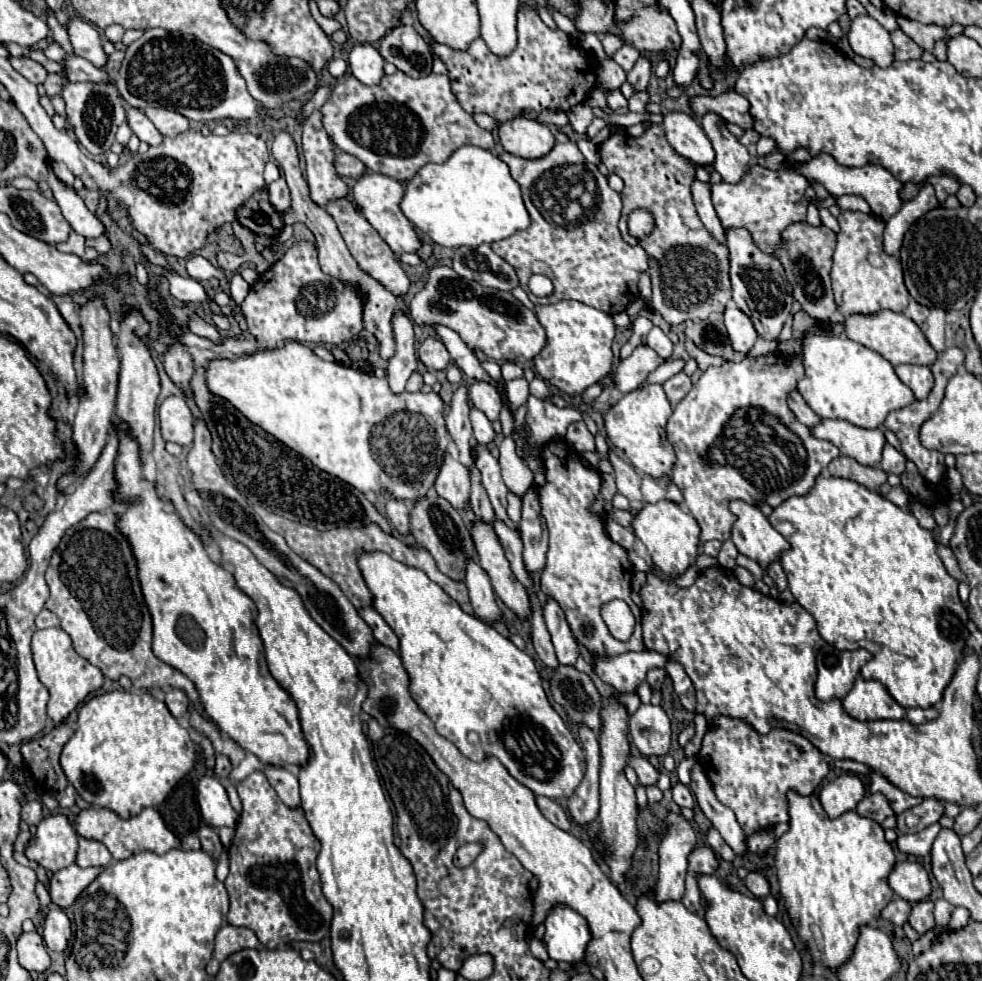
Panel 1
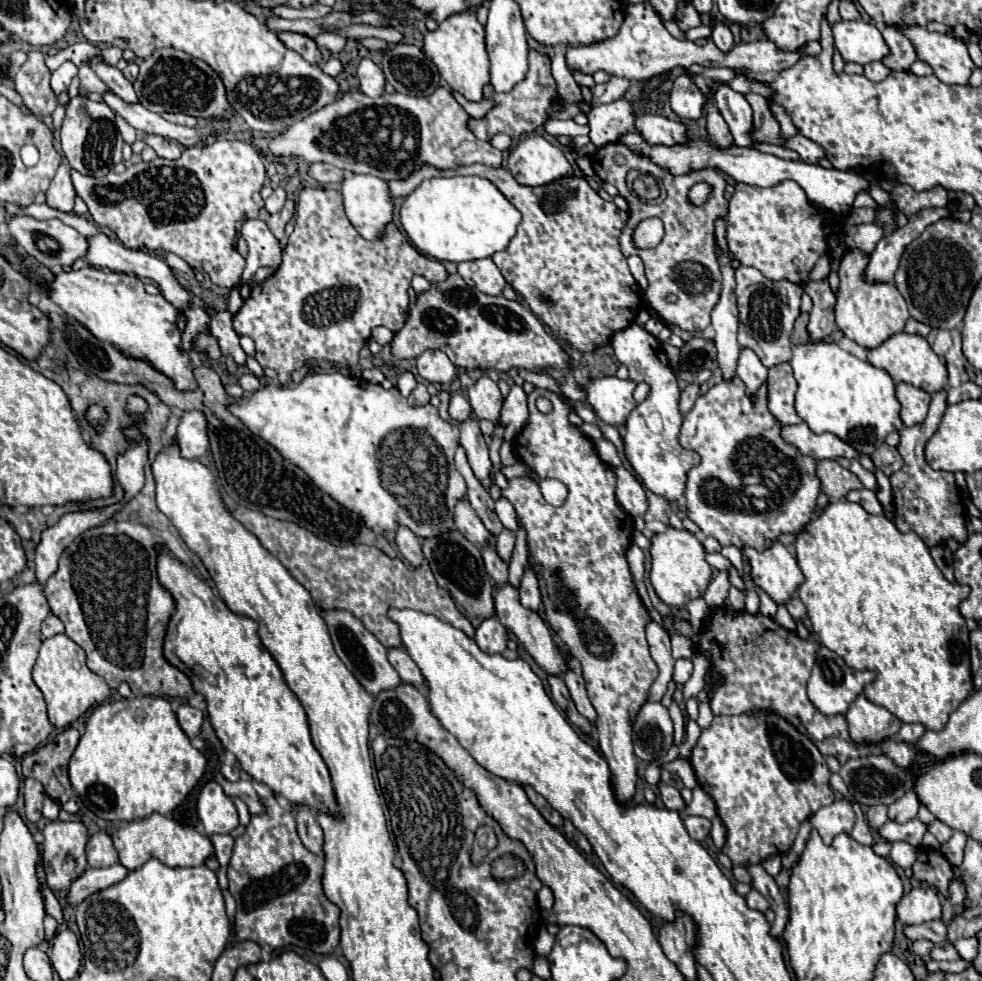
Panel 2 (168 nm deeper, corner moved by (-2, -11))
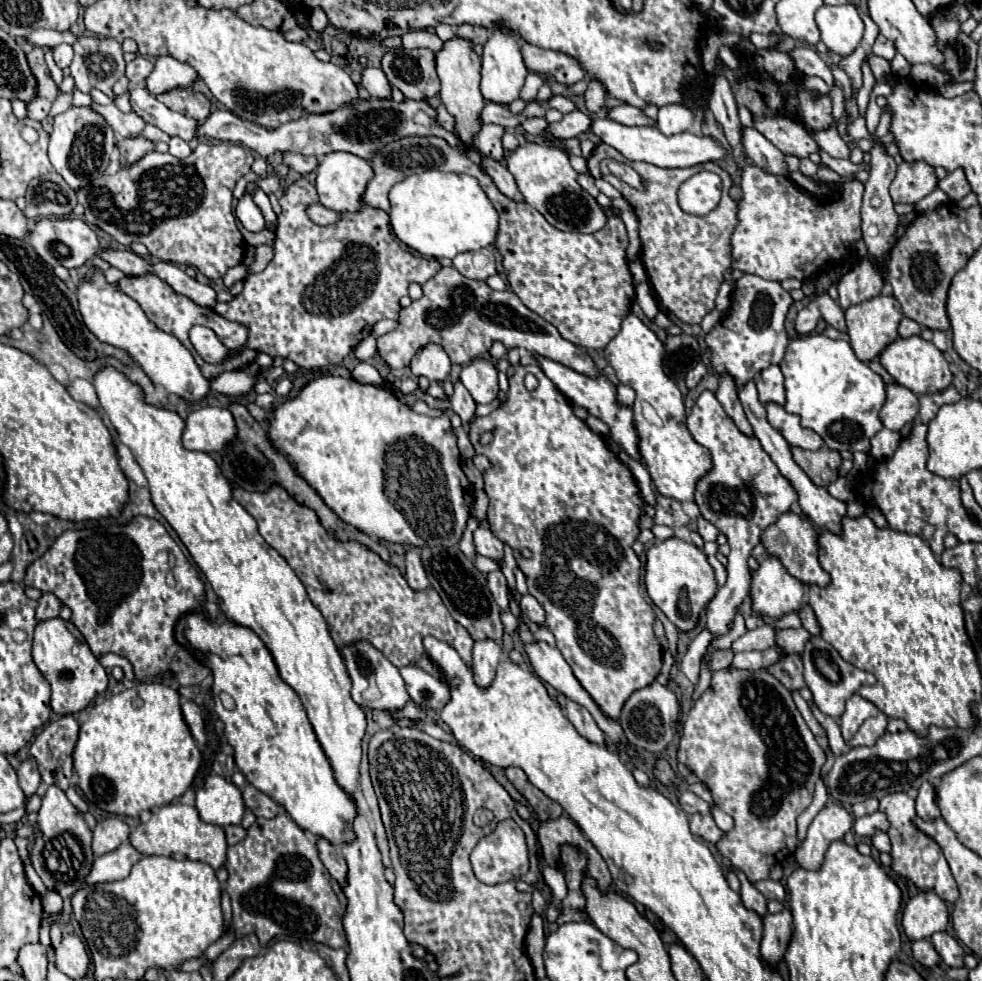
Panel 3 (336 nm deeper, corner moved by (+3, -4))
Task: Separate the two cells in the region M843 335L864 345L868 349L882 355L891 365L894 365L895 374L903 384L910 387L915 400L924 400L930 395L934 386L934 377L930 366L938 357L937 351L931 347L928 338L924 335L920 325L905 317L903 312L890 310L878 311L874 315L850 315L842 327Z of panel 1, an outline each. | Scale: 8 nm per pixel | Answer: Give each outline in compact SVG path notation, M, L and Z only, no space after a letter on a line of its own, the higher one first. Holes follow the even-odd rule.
M884 310L874 313L874 315L850 315L842 327L842 330L844 329L843 335L851 341L856 341L879 353L894 366L910 364L930 367L938 357L937 351L931 347L920 325L916 325L913 320L905 317L903 312Z
M901 364L894 366L895 374L903 384L910 387L915 400L924 400L930 395L934 386L934 377L930 367Z

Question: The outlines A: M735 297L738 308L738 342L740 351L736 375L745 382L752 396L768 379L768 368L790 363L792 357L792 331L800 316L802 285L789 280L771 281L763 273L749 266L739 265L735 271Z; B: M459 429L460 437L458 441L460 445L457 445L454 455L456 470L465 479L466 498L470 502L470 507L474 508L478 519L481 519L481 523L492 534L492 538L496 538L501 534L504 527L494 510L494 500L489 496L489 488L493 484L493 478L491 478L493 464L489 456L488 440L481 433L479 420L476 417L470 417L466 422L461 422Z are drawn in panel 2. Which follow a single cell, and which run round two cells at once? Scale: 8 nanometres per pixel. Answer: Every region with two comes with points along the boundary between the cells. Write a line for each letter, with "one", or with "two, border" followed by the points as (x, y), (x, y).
A: two, border (740, 347), (748, 347), (767, 368)
B: two, border (459, 445), (465, 451), (466, 460), (474, 476), (488, 491)

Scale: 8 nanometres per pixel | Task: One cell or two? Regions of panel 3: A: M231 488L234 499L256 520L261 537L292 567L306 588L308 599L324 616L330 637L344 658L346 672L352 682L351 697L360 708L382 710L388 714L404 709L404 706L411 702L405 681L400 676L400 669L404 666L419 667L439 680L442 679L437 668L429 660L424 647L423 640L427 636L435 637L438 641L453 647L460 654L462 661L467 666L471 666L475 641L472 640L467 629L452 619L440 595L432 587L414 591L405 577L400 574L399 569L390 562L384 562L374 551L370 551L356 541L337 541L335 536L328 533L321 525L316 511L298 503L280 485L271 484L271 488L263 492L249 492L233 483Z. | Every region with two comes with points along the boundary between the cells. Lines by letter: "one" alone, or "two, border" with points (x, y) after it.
A: two, border (341, 652), (346, 646), (363, 640), (377, 648), (399, 670)

